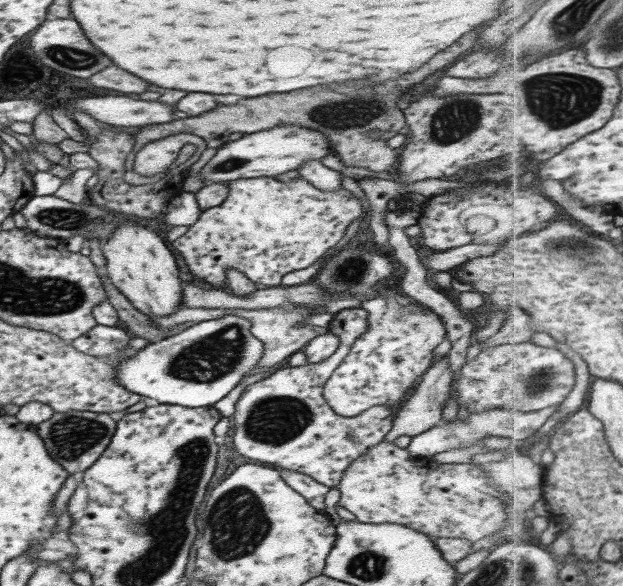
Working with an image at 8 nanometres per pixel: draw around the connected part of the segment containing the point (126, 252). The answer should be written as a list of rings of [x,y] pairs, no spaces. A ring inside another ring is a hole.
[[[121,218],[99,250],[105,259],[107,279],[126,296],[133,308],[153,320],[181,308],[181,281],[177,277],[175,258],[156,233],[145,229],[143,224]]]

